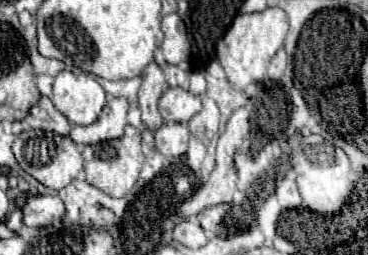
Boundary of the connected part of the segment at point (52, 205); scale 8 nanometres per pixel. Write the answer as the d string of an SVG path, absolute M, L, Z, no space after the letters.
M28 196L24 206L24 224L26 226L48 226L54 222L60 222L64 216L64 204L58 196Z

